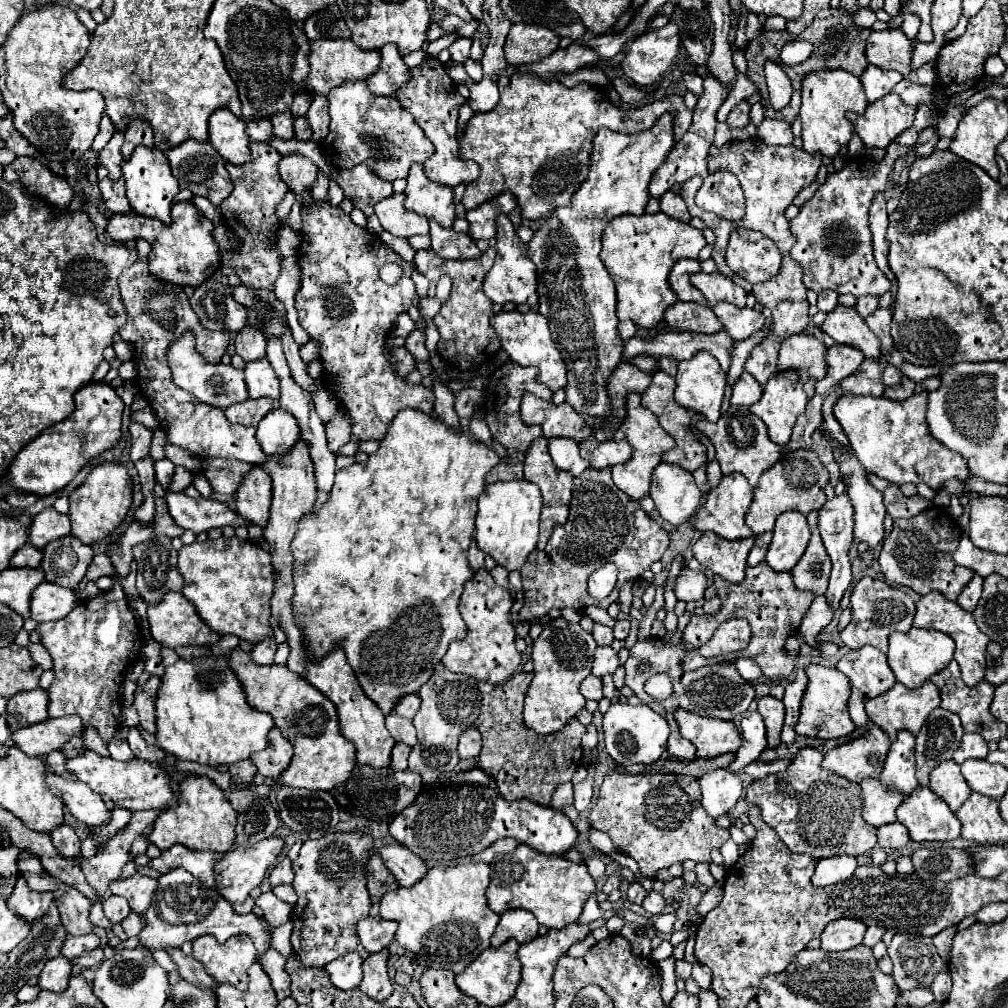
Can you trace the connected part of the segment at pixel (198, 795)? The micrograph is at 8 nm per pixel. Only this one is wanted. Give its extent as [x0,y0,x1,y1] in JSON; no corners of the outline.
[150,775,236,853]

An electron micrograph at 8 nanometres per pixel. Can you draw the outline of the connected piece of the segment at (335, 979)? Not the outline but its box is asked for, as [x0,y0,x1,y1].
[324,951,362,991]

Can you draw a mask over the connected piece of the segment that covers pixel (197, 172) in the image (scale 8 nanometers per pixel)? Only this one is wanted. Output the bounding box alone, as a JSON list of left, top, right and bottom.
[166,141,232,205]

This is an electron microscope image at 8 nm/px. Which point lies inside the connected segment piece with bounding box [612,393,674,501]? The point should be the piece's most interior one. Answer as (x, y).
(641, 429)

